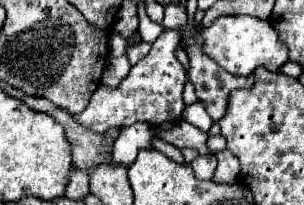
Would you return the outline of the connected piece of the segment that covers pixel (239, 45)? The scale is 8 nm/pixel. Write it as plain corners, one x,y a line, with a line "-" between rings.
222,16
216,20
216,24
204,28
202,36
204,52
212,56
212,60
216,60
224,70
236,76
248,76
260,66
268,70
280,70
282,64
288,62
288,46
280,42
278,32
268,20
254,16

